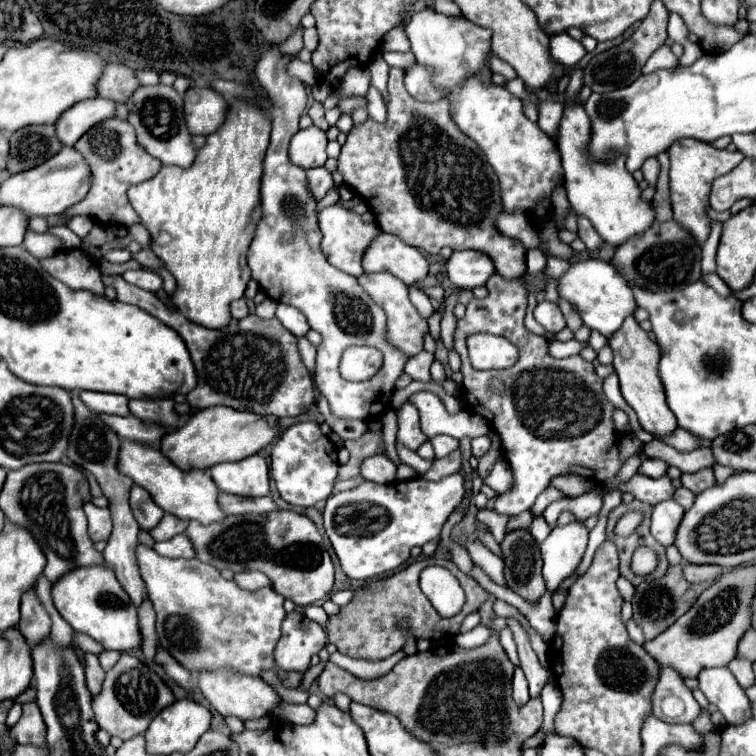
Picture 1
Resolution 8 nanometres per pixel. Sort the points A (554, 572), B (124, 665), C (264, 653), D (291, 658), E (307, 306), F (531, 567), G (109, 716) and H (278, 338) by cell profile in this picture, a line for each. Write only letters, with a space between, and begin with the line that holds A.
A
B G
C
D
E
F
H

